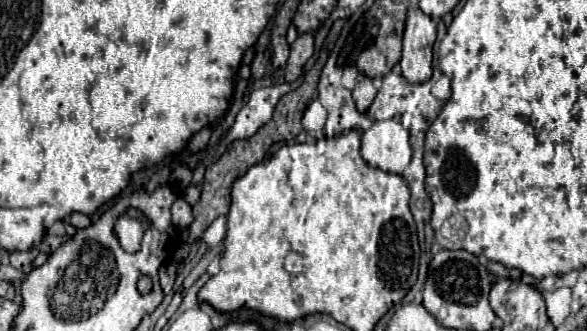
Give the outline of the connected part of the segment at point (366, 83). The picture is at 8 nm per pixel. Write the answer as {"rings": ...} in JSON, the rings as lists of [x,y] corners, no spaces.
{"rings":[[[358,75],[356,87],[354,87],[352,95],[354,95],[354,101],[356,101],[356,105],[358,105],[360,111],[368,109],[368,105],[370,105],[370,103],[374,101],[374,97],[376,97],[376,89],[374,89],[374,85],[372,85],[372,79],[366,77],[366,75]]]}

